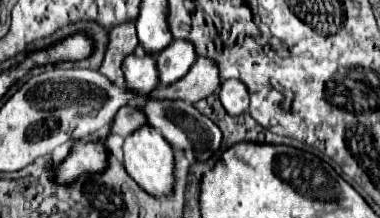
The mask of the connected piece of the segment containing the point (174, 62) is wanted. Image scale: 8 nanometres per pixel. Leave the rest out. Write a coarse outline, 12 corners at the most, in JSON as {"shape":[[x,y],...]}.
{"shape":[[172,41],[158,57],[158,85],[182,79],[196,61],[188,41]]}

